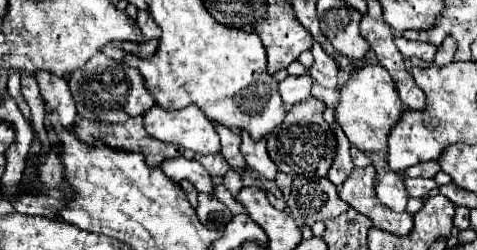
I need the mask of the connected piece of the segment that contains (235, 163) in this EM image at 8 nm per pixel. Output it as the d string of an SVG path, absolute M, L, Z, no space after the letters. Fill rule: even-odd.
M216 124L216 130L218 130L218 136L220 136L220 142L222 142L222 150L220 154L226 158L226 162L232 166L232 168L238 168L238 170L244 170L246 162L240 154L240 136L230 132L228 128Z

